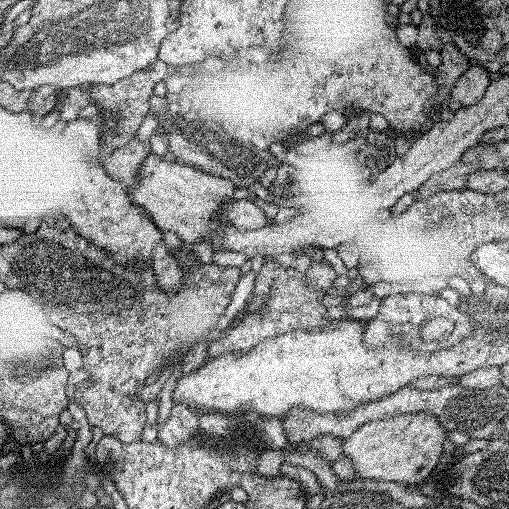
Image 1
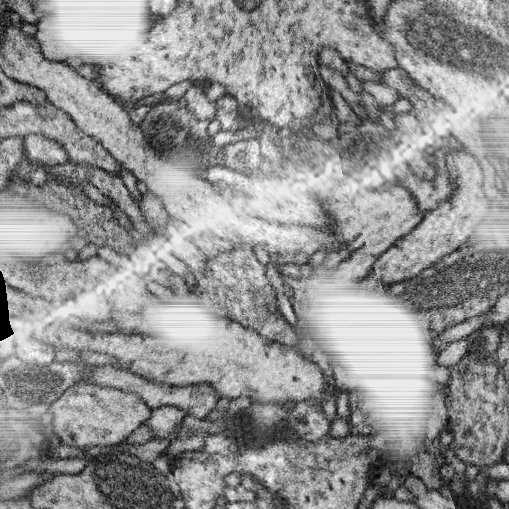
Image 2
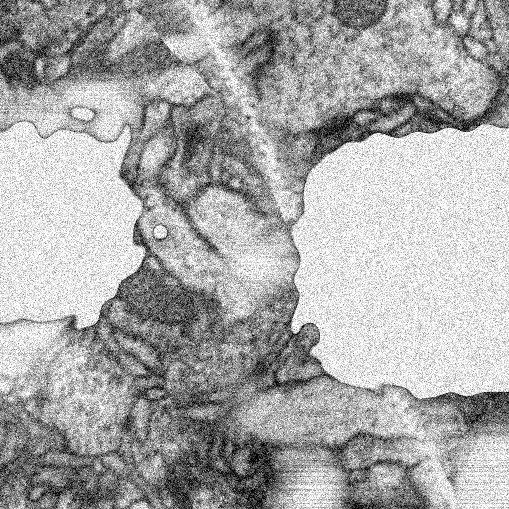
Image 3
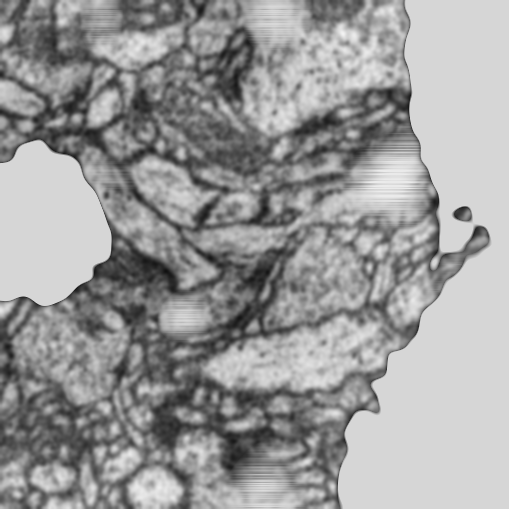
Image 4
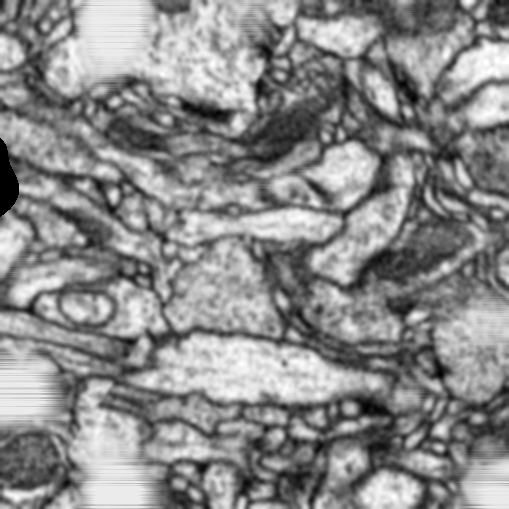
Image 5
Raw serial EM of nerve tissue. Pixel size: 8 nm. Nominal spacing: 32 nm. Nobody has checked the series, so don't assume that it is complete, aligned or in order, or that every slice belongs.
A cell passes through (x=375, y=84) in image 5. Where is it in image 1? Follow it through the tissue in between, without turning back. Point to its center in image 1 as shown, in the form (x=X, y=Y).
(x=98, y=207)

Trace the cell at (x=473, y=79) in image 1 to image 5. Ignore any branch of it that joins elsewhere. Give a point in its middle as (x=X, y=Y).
(x=7, y=51)

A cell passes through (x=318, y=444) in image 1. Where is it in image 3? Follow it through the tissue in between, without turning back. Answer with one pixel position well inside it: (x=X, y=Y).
(x=386, y=483)

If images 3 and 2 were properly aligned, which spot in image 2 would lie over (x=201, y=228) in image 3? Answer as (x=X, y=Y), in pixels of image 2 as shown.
(x=409, y=228)

